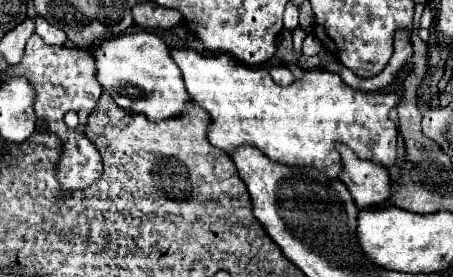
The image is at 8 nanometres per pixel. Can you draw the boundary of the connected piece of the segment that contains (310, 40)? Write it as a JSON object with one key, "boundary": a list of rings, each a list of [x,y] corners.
{"boundary":[[[307,35],[303,41],[303,55],[317,55],[323,49],[321,41],[315,35]]]}

